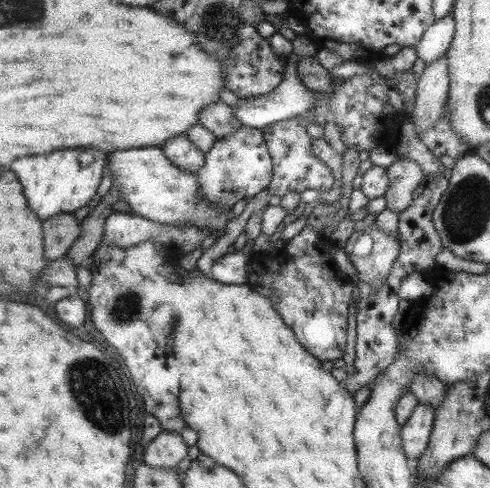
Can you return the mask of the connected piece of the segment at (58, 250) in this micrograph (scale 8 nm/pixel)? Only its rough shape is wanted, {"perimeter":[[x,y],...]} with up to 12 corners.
{"perimeter":[[72,214],[44,221],[46,256],[67,257],[82,232]]}

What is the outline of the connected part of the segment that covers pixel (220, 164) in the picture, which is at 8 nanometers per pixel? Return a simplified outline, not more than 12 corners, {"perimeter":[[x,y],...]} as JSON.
{"perimeter":[[262,129],[215,143],[197,172],[203,198],[231,210],[268,190]]}

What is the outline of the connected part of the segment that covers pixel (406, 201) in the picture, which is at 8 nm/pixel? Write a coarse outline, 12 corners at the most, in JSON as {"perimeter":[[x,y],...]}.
{"perimeter":[[399,158],[387,168],[388,209],[406,212],[426,180],[421,166]]}

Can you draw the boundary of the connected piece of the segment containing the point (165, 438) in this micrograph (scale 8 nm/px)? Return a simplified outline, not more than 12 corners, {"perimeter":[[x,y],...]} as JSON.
{"perimeter":[[159,433],[143,456],[152,467],[178,467],[190,446],[181,433]]}

